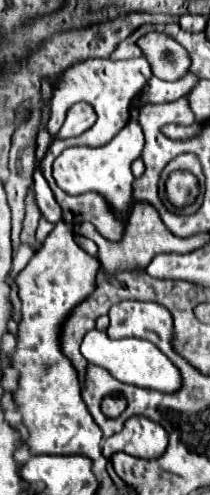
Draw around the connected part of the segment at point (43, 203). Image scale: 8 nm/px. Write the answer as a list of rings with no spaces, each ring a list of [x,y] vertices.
[[[36,167],[36,173],[34,173],[34,191],[36,191],[36,201],[38,201],[38,207],[42,211],[42,215],[50,221],[50,223],[58,223],[62,219],[62,209],[60,205],[56,203],[46,179],[42,177],[40,173],[40,167]]]

